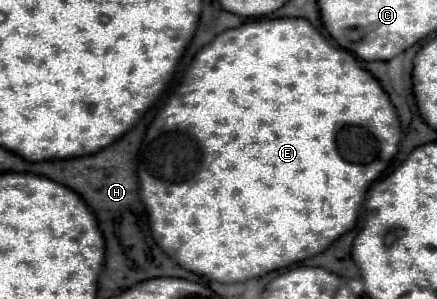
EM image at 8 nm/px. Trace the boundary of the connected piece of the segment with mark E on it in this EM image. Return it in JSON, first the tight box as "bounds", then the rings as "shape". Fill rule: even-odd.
{"bounds":[140,18,400,283],"shape":[[[304,18],[248,20],[236,29],[220,33],[212,43],[208,43],[196,53],[180,85],[152,121],[150,131],[146,131],[140,151],[140,197],[144,203],[160,201],[146,203],[152,237],[162,247],[162,251],[168,257],[172,257],[180,267],[218,283],[246,281],[288,267],[292,263],[300,263],[308,257],[322,253],[332,241],[336,241],[340,235],[344,235],[356,225],[362,201],[372,181],[376,181],[378,175],[382,175],[388,161],[398,153],[398,141],[400,121],[396,109],[390,103],[390,97],[380,87],[380,83],[356,63],[356,59],[348,51],[330,45],[318,33],[318,29],[312,27]]]}

